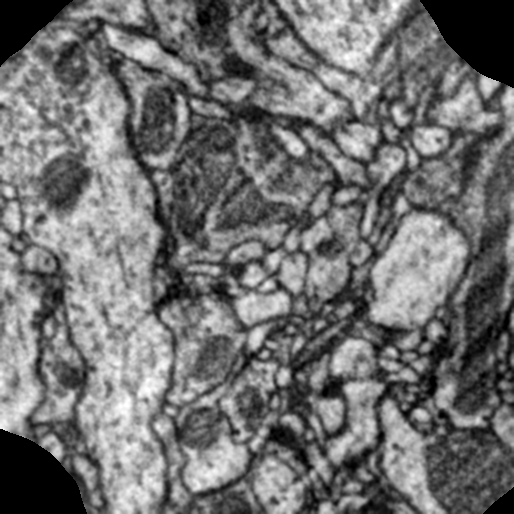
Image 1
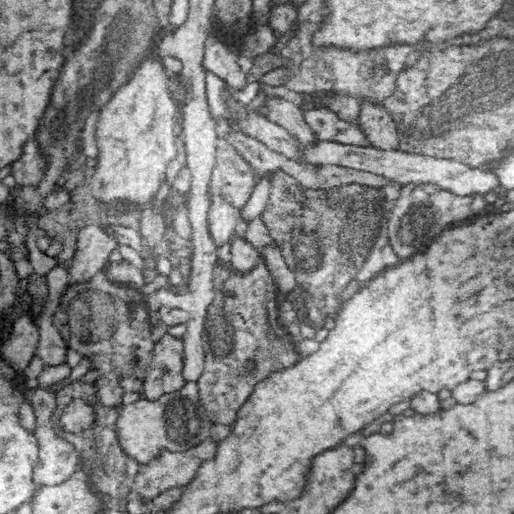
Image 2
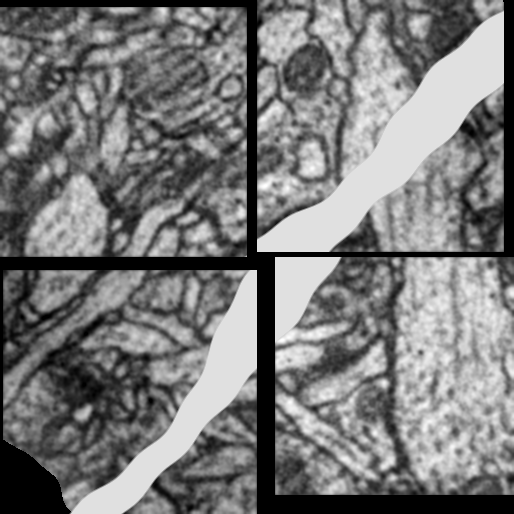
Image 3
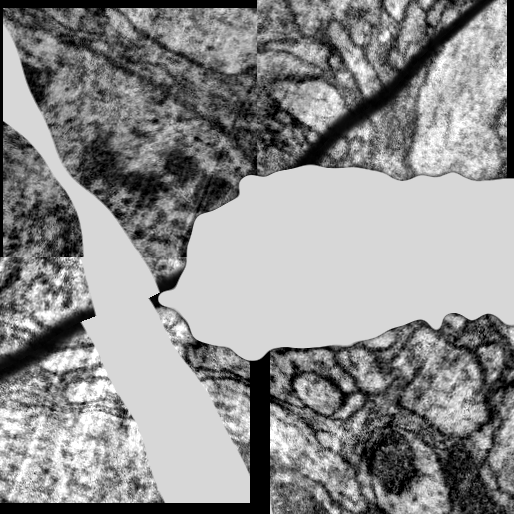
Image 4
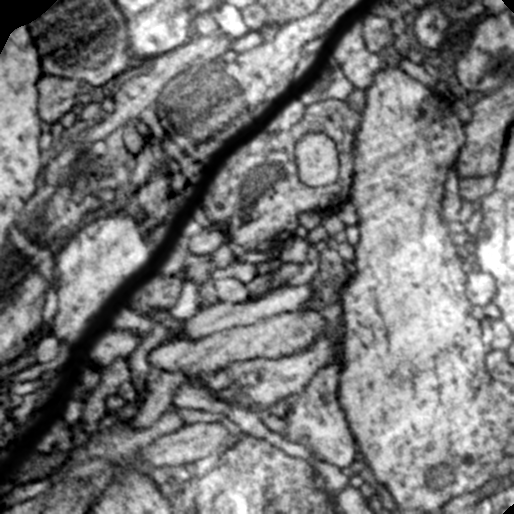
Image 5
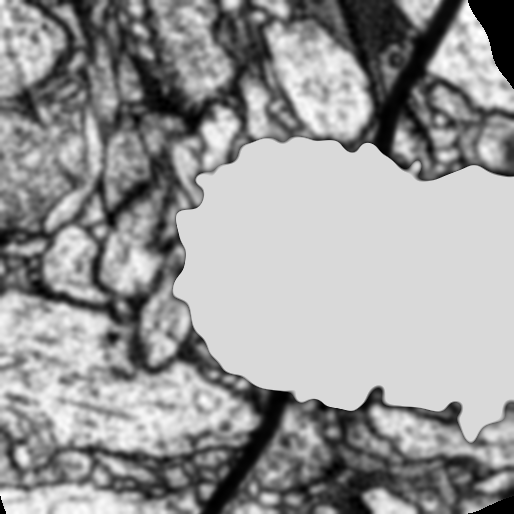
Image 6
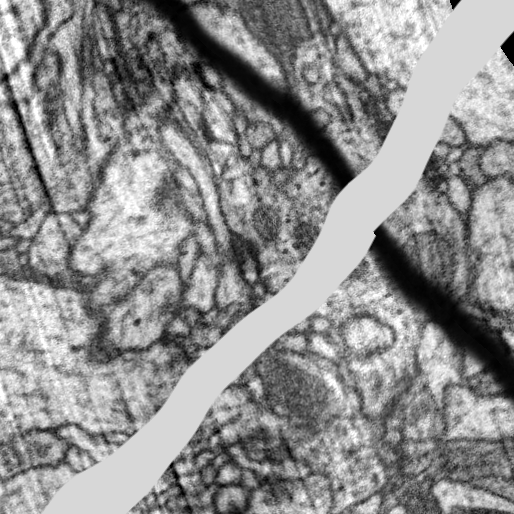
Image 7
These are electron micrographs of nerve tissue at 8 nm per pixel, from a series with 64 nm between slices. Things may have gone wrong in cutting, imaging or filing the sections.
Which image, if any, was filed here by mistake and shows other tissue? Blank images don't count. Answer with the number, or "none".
4

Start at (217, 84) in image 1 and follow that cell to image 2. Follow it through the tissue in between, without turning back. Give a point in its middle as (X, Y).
(379, 126)

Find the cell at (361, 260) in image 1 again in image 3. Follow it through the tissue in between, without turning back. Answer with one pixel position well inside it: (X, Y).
(120, 242)

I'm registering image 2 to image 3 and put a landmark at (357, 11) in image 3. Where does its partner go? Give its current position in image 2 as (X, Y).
(177, 499)

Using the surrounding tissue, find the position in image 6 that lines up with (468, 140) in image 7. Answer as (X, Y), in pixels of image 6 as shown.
(465, 116)

